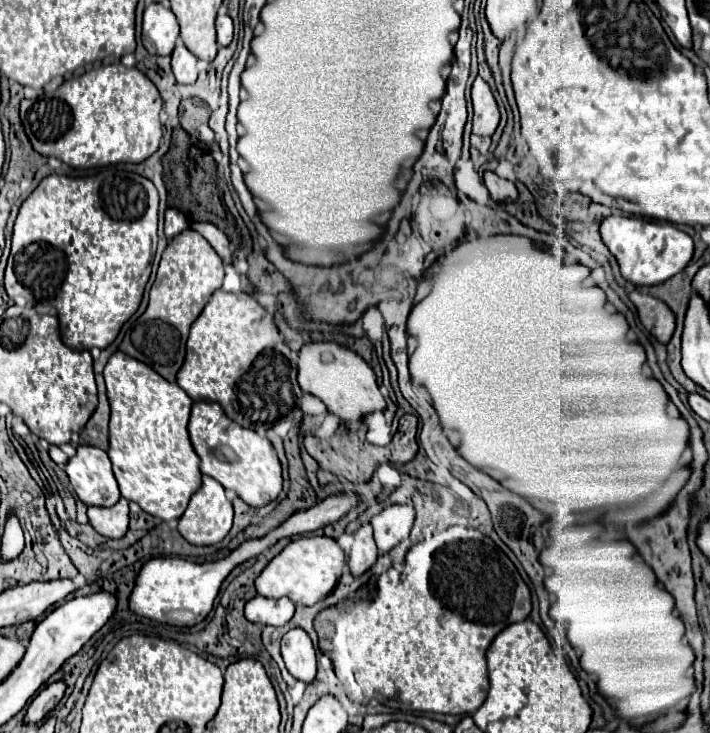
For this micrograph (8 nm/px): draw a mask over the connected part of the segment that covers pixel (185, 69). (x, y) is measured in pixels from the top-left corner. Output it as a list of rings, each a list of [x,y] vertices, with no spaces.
[[[182,40],[176,42],[176,48],[172,52],[172,70],[180,84],[192,84],[198,78],[198,58],[184,46]]]

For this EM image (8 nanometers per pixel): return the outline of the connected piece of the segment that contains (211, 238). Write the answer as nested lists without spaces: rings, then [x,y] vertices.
[[[196,222],[196,224],[192,224],[192,228],[194,228],[196,232],[200,232],[200,234],[210,242],[210,246],[218,252],[218,256],[220,256],[226,264],[232,262],[230,242],[228,242],[228,238],[226,238],[224,232],[220,232],[214,224],[208,224],[208,222]]]

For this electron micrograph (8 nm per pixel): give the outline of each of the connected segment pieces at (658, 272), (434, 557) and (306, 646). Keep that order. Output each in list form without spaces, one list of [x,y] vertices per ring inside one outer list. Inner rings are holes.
[[[608,216],[600,224],[600,234],[608,250],[616,256],[622,276],[638,286],[662,284],[682,272],[692,260],[694,242],[674,224],[648,222],[636,216]]]
[[[450,526],[448,530],[436,534],[428,540],[422,540],[422,542],[414,544],[406,554],[406,564],[404,564],[404,570],[400,574],[400,582],[402,582],[402,588],[408,590],[408,612],[390,612],[392,604],[404,604],[404,596],[390,596],[390,592],[386,592],[386,594],[378,592],[376,596],[368,598],[364,608],[354,608],[354,604],[350,600],[346,600],[342,604],[342,618],[338,620],[338,626],[340,626],[338,630],[340,630],[342,638],[348,644],[352,664],[354,664],[354,674],[356,674],[358,684],[364,690],[364,696],[366,698],[376,698],[378,702],[382,702],[390,710],[402,710],[402,712],[420,710],[420,712],[440,712],[440,714],[474,714],[480,708],[480,704],[486,700],[486,694],[488,694],[486,648],[490,646],[490,640],[500,630],[504,630],[508,624],[514,624],[514,622],[520,622],[520,620],[528,618],[530,608],[532,608],[528,586],[524,584],[524,580],[520,578],[518,570],[514,568],[514,564],[510,562],[508,556],[506,558],[502,556],[502,562],[500,562],[500,548],[488,536],[484,536],[478,530],[464,528],[464,526]]]
[[[302,628],[288,630],[282,638],[282,658],[288,672],[302,680],[304,684],[314,682],[316,678],[316,654],[310,636]]]

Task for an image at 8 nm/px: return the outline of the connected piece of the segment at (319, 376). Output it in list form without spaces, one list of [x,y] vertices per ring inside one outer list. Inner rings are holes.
[[[318,342],[318,344],[302,346],[298,354],[298,384],[302,392],[320,398],[326,410],[338,416],[344,424],[386,410],[386,400],[378,390],[372,368],[358,354],[338,344]]]

